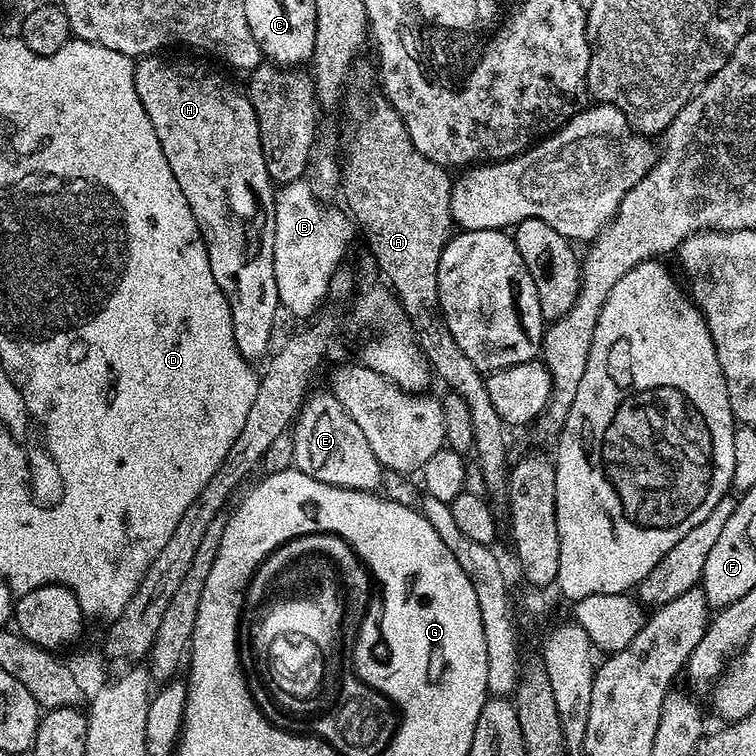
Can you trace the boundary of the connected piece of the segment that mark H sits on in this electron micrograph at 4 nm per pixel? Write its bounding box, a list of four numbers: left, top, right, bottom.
[134,54,280,362]

